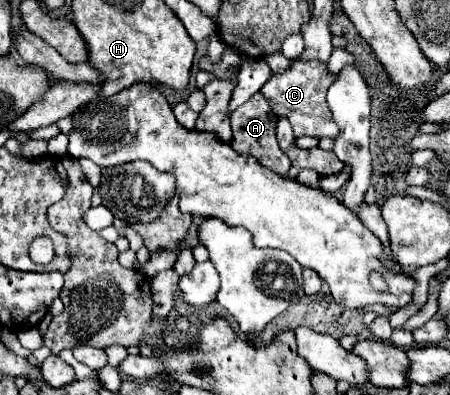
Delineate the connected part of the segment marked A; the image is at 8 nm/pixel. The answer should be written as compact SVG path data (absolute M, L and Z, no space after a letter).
M258 91L252 99L248 99L244 105L240 105L240 109L230 113L230 123L232 123L232 149L242 153L242 155L252 155L260 161L260 165L276 171L278 175L286 177L288 169L290 169L290 161L288 157L284 157L284 153L278 147L276 141L276 115L272 113L272 107L268 105L268 101L264 101L264 95Z

